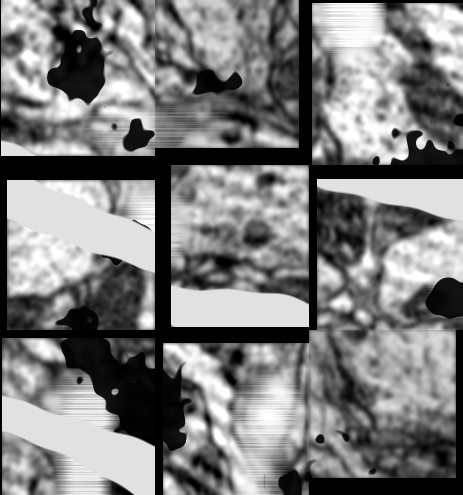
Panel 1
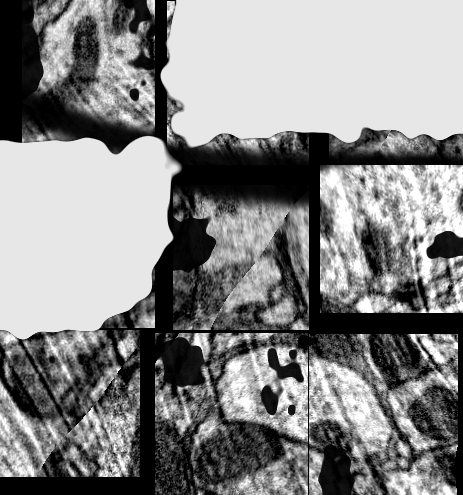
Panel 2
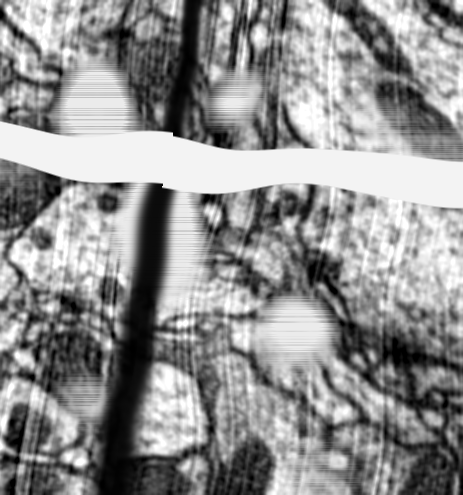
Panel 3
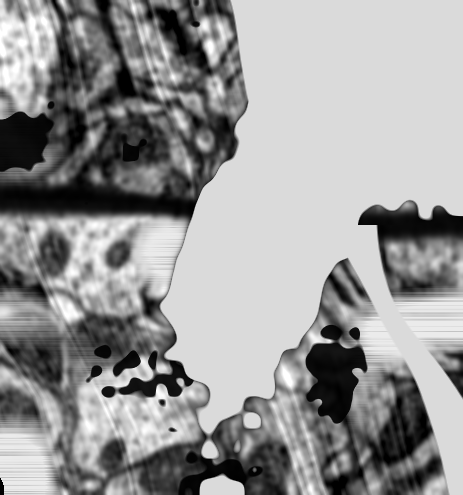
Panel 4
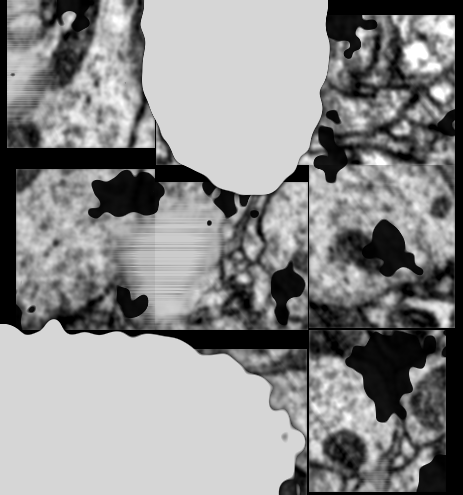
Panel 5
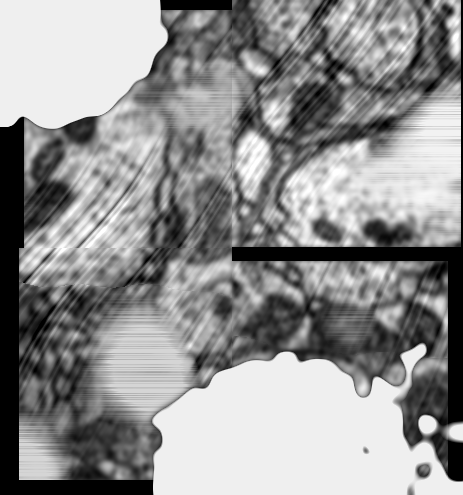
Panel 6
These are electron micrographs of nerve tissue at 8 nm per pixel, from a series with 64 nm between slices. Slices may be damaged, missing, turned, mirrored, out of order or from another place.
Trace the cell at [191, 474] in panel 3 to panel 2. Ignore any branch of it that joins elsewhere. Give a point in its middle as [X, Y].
[276, 490]

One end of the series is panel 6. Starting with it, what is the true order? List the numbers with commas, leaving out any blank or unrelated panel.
6, 5, 2, 4, 3, 1

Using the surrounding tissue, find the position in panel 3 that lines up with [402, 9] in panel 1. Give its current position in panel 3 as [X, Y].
[359, 3]

